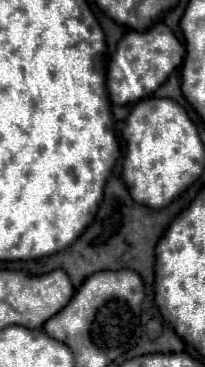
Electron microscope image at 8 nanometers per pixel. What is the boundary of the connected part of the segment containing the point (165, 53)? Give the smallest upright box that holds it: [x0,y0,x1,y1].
[107,22,183,106]

